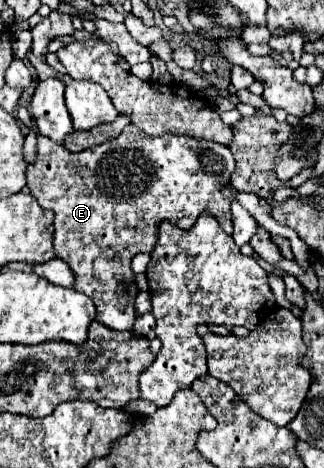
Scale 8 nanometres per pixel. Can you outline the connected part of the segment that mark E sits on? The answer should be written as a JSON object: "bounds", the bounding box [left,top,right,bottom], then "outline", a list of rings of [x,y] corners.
{"bounds":[26,125,236,331],"outline":[[[134,125],[102,145],[84,149],[80,153],[68,151],[64,145],[52,143],[52,139],[38,135],[36,161],[26,169],[26,181],[30,193],[44,207],[54,211],[54,251],[56,257],[66,261],[74,271],[74,289],[92,297],[96,305],[96,321],[114,331],[132,331],[136,321],[134,299],[138,289],[134,285],[134,273],[130,261],[136,253],[152,253],[158,227],[162,221],[170,221],[180,229],[190,229],[202,211],[212,213],[222,229],[232,233],[230,203],[236,199],[236,191],[230,185],[230,175],[236,169],[236,161],[226,145],[208,139],[196,139],[190,135],[162,135],[150,137]]]}

